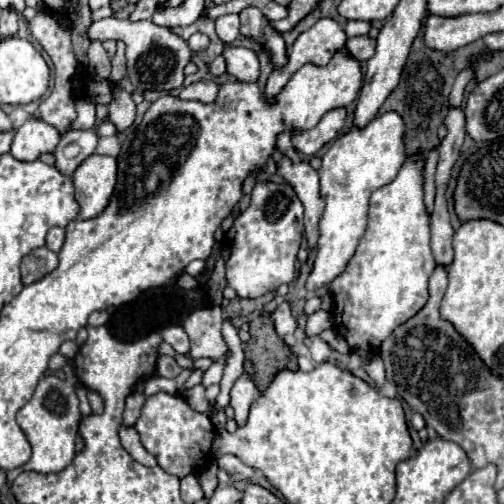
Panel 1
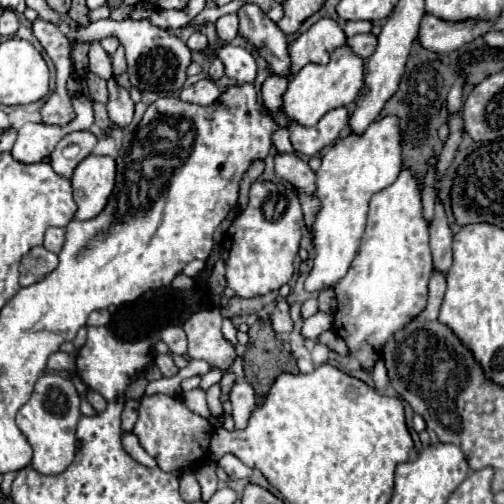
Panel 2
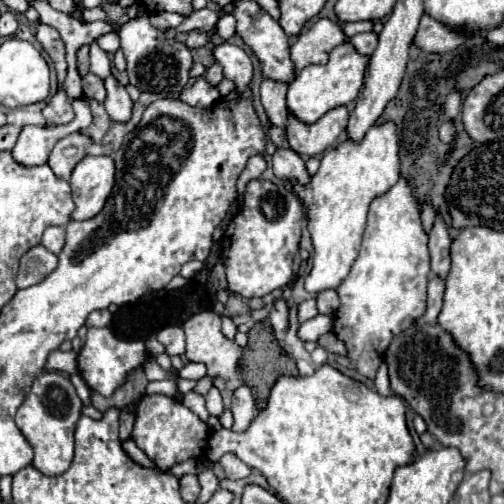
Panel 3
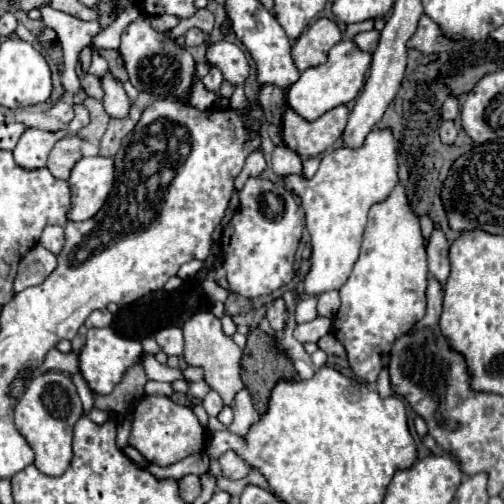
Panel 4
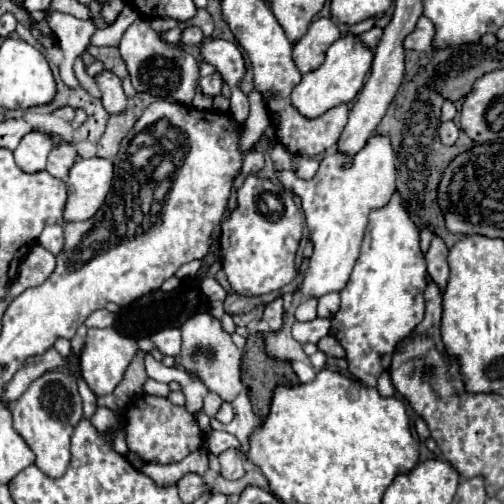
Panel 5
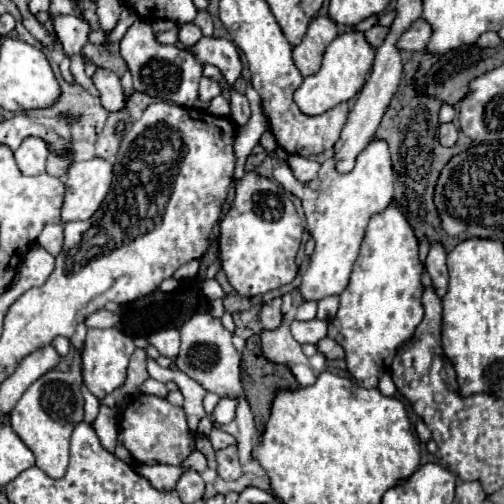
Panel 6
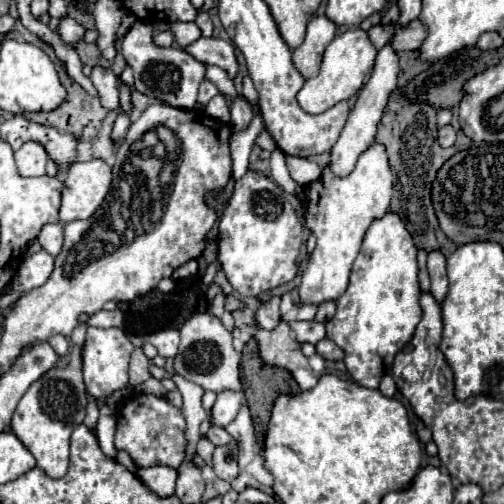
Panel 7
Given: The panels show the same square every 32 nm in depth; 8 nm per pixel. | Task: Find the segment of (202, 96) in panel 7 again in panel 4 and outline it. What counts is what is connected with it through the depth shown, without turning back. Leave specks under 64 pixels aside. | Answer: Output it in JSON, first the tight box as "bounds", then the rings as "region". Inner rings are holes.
{"bounds":[202,66,222,92],"region":[[[212,66],[212,68],[210,68],[210,72],[202,78],[202,82],[204,82],[204,84],[208,84],[208,88],[212,88],[214,92],[218,92],[220,82],[222,82],[222,72],[220,72],[216,66]]]}

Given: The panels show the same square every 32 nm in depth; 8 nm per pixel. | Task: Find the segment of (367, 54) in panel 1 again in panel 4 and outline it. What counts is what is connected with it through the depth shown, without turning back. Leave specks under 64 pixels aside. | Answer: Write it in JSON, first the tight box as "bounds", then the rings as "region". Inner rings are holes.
{"bounds":[354,30,380,54],"region":[[[370,30],[370,32],[362,32],[362,34],[358,34],[358,36],[354,38],[354,42],[356,42],[356,46],[358,46],[362,52],[372,54],[372,52],[376,50],[378,38],[380,38],[380,34],[378,34],[376,30]]]}

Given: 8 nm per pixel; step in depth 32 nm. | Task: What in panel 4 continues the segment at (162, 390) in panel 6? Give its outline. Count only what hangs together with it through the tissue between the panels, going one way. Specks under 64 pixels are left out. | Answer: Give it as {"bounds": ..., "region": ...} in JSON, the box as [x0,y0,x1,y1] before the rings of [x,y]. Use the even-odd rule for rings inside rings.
{"bounds":[146,382,174,396],"region":[[[148,382],[146,384],[146,394],[162,394],[162,396],[172,396],[174,388],[170,382]]]}

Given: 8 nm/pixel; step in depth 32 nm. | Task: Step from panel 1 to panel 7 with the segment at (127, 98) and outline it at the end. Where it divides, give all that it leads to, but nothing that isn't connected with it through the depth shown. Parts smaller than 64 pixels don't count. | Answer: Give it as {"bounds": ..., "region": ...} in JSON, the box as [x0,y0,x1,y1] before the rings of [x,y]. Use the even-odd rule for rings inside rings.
{"bounds":[90,66,120,110],"region":[[[94,66],[90,80],[94,82],[96,90],[100,92],[100,102],[106,110],[118,110],[120,108],[120,80],[118,76],[102,66]]]}

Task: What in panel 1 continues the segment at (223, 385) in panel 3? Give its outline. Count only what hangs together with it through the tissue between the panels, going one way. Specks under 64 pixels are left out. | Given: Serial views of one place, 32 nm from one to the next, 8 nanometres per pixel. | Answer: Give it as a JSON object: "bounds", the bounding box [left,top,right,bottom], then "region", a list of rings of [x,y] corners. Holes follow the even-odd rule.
{"bounds":[184,306,224,360],"region":[[[220,306],[194,310],[184,320],[184,330],[190,336],[190,358],[210,356],[212,360],[224,360],[224,340],[220,334],[222,322]]]}

